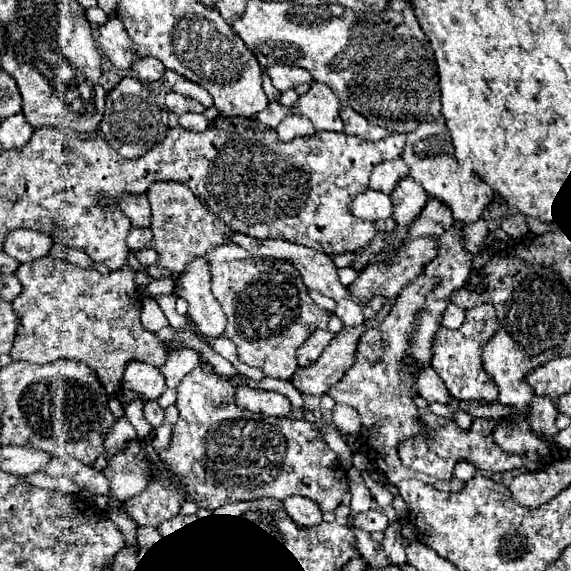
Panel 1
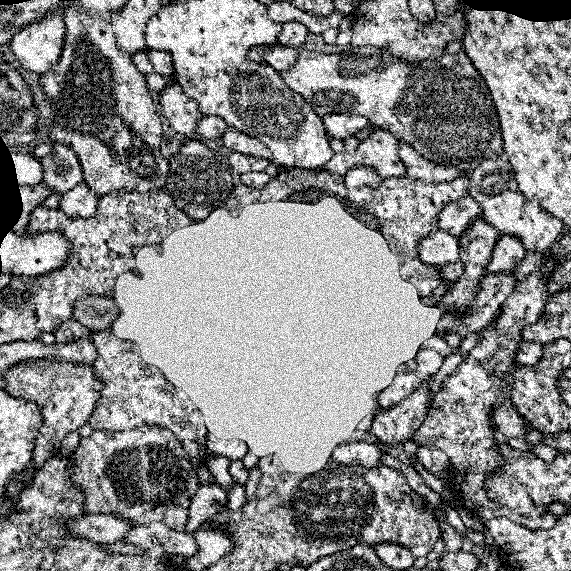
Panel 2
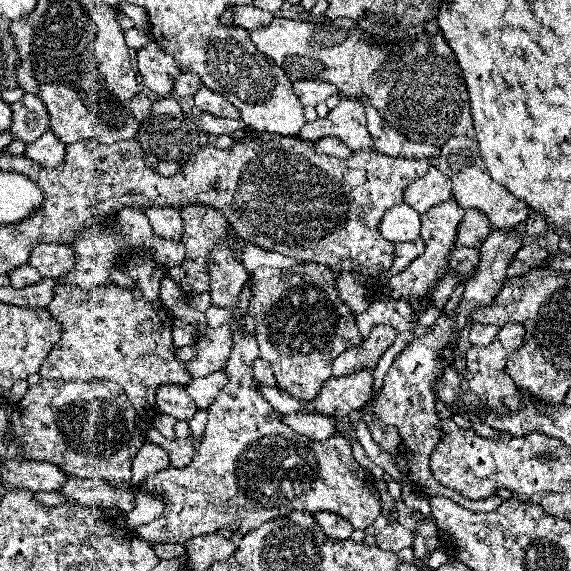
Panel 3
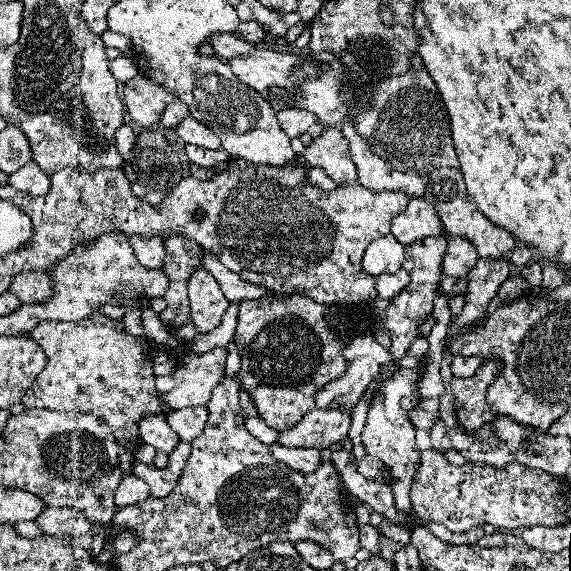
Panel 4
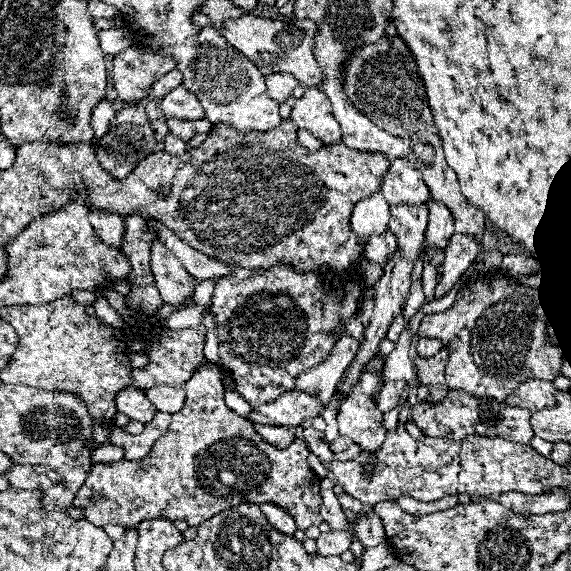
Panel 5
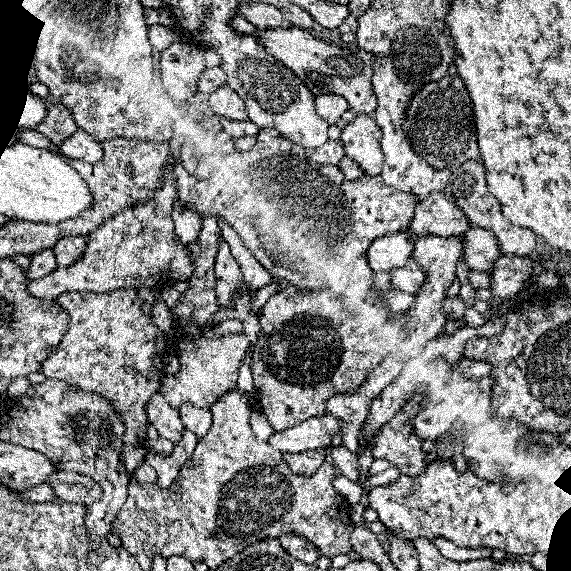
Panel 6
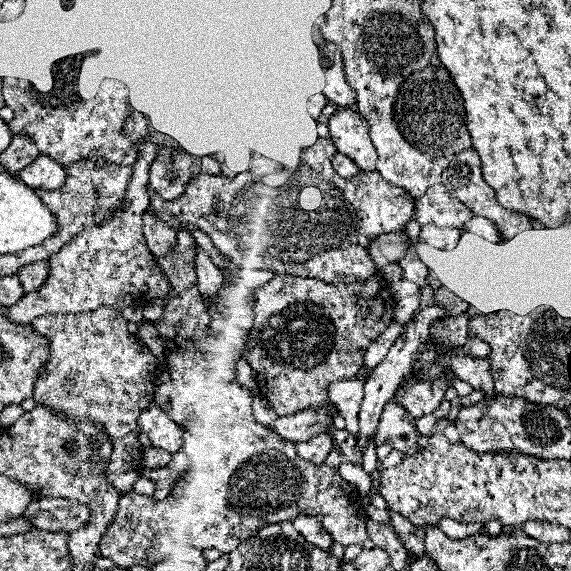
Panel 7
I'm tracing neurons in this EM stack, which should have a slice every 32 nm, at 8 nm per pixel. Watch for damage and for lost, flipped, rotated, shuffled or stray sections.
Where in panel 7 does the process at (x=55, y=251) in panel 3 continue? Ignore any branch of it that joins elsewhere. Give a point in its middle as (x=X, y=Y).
(x=33, y=277)

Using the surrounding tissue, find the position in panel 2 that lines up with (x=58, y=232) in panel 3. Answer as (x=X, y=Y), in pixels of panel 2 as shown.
(x=97, y=283)

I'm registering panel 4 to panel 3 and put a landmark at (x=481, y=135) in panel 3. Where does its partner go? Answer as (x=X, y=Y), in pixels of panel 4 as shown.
(x=465, y=167)

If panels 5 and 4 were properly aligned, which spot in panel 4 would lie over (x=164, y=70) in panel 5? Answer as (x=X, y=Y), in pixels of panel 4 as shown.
(x=172, y=100)

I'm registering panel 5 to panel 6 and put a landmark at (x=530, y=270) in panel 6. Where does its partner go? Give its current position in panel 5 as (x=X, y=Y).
(x=478, y=249)

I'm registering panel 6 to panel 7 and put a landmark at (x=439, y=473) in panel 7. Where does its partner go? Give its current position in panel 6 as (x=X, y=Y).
(x=439, y=495)

